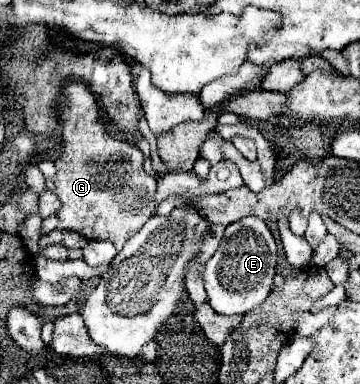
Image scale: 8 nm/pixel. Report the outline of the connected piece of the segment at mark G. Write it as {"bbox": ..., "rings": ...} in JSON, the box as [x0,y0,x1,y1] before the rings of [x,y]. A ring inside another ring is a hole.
{"bbox":[54,83,156,251],"rings":[[[68,83],[58,109],[64,121],[64,153],[54,163],[54,193],[60,199],[56,229],[78,231],[86,239],[108,239],[116,251],[122,251],[130,233],[156,213],[156,179],[142,169],[144,155],[136,145],[108,135],[100,123],[96,99],[84,83]]]}

